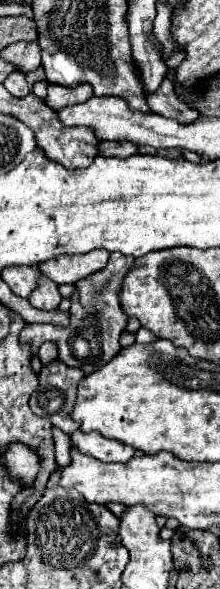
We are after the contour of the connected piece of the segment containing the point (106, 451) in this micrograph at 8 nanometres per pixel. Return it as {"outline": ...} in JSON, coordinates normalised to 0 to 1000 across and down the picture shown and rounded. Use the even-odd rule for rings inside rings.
{"outline":[[[336,732],[318,739],[327,756],[364,759],[364,766],[391,766],[391,772],[418,772],[473,786],[573,786],[582,779],[609,776],[618,762],[600,756],[545,752],[527,745],[491,745],[455,735],[373,735],[373,732]]]}

